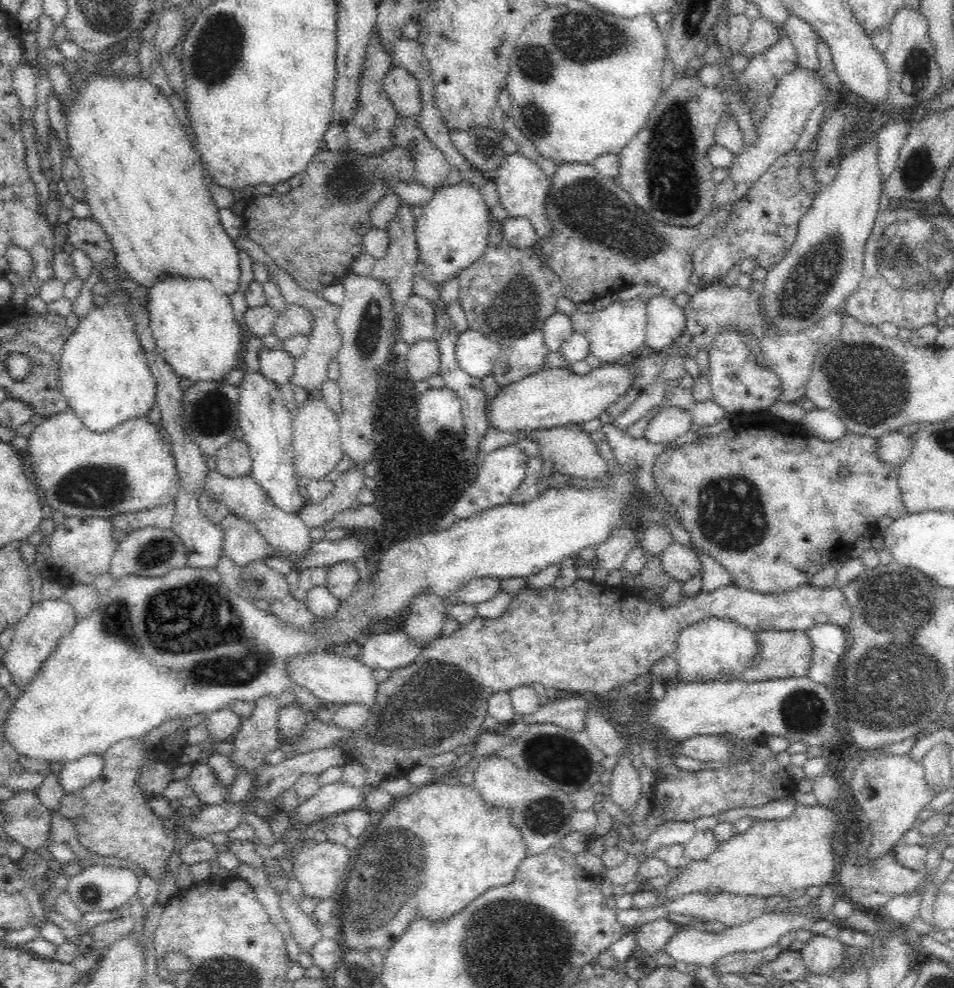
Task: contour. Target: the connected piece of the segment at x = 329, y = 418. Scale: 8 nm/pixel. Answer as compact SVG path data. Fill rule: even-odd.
M320 390L318 393L320 401L307 400L299 410L296 408L292 413L292 460L294 461L296 483L303 492L310 482L326 480L328 474L336 470L336 466L343 456L339 439L338 415L326 406Z

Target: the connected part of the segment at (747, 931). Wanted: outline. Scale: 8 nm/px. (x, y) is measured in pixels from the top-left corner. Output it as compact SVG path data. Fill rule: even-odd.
M831 884L824 885L821 888L821 894L818 899L807 909L806 914L798 912L788 914L787 912L762 913L750 922L741 924L737 927L726 927L726 929L711 931L686 931L682 927L676 931L676 934L670 939L665 948L666 952L677 962L685 962L692 966L706 967L712 970L716 962L723 956L741 953L741 952L758 952L769 946L774 946L782 936L793 933L795 930L811 930L811 928L821 920L829 920L828 916L832 913L835 903L838 899L834 896L834 890Z

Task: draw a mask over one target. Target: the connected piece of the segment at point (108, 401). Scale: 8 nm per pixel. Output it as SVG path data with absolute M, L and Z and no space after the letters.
M106 302L104 308L94 308L83 321L78 324L78 330L68 338L61 354L60 390L69 410L74 412L86 429L94 433L108 432L134 417L146 419L156 404L157 388L138 341L132 317L125 308L117 308L111 302Z

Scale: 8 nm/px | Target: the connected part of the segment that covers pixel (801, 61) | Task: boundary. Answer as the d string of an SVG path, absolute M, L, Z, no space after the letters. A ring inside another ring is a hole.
M790 13L784 22L783 30L786 37L794 45L797 54L797 66L808 70L818 69L818 34L816 34L814 27L799 16Z

